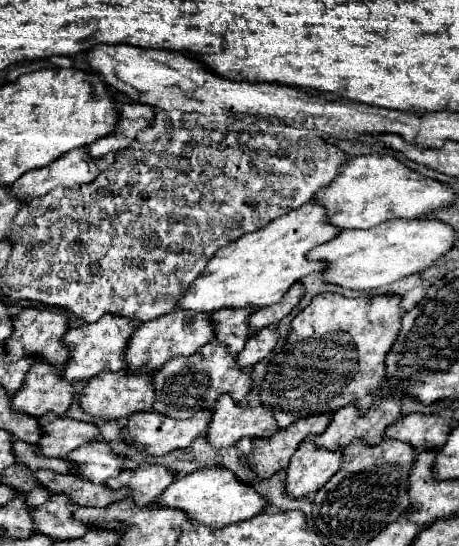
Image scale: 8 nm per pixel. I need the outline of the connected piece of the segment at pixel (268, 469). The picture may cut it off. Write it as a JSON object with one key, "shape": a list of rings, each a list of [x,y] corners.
{"shape":[[[333,412],[323,414],[323,416],[299,418],[291,426],[279,430],[277,434],[263,438],[263,440],[255,440],[251,458],[255,460],[257,476],[271,478],[275,472],[287,468],[291,456],[297,452],[303,438],[311,436],[311,434],[317,436],[317,434],[325,432],[327,424],[331,424],[331,416],[333,416]]]}

